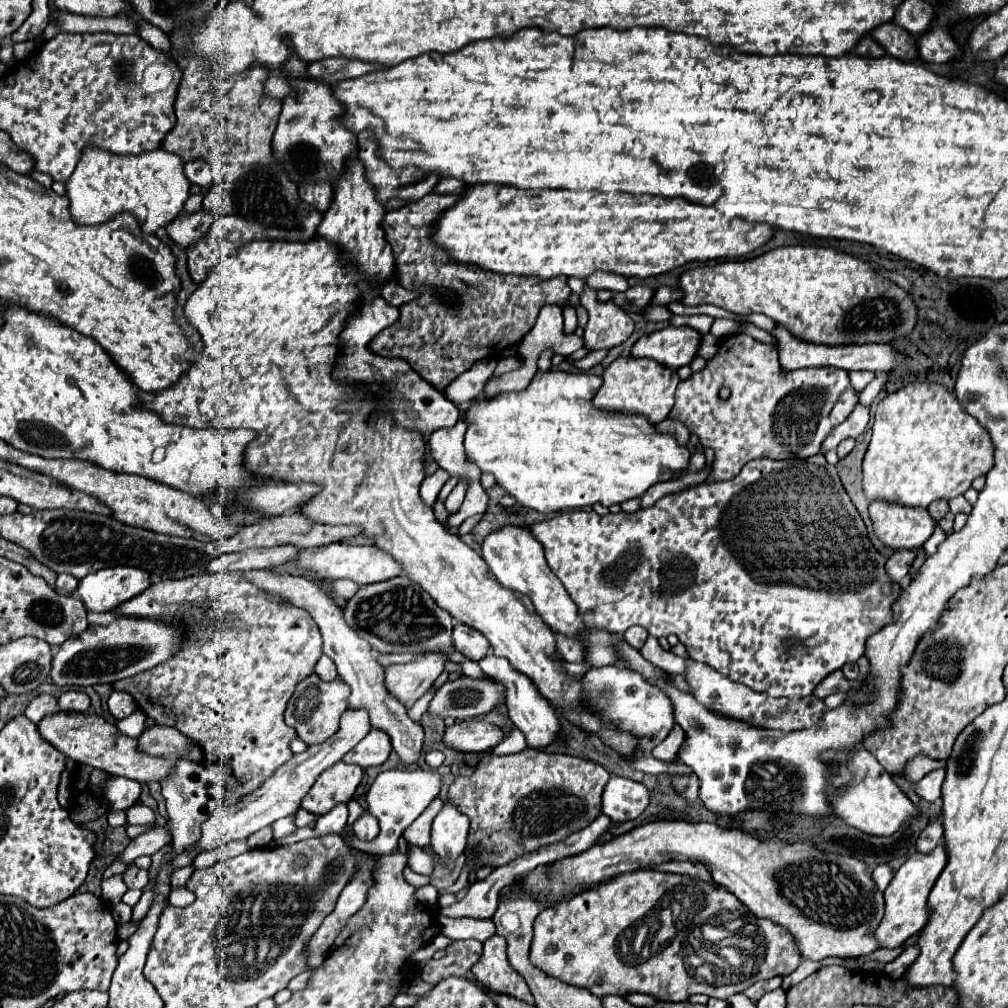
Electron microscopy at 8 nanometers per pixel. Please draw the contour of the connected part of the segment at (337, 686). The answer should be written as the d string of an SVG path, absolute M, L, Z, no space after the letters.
M311 673L295 687L295 693L285 709L285 723L295 727L299 739L308 746L323 743L339 729L341 713L347 709L347 697L349 689L339 677L333 681L323 681L317 673Z

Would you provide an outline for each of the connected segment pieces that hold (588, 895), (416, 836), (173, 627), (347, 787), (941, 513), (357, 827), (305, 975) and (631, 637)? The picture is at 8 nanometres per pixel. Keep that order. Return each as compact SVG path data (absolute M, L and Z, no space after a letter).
M631 871L631 873L623 873L617 875L609 881L603 881L597 887L591 887L587 891L577 893L575 897L559 903L559 905L551 905L547 909L543 909L537 917L535 917L535 933L533 933L533 943L531 943L531 951L529 951L529 959L535 967L539 967L541 971L549 973L551 977L557 977L561 981L567 981L571 985L583 985L587 989L591 989L591 993L595 993L597 997L601 995L623 995L623 993L647 993L647 995L655 995L661 1001L685 1001L685 997L693 995L693 993L703 993L709 997L719 997L719 999L727 999L735 993L743 993L747 987L751 987L753 983L761 981L761 979L771 979L775 975L789 975L793 973L799 963L801 963L801 953L795 945L795 939L791 937L791 933L787 933L783 927L775 925L773 921L767 919L757 919L733 893L727 893L727 889L723 887L713 887L707 885L705 881L699 881L695 877L687 877L687 875L673 875L673 873L663 873L663 871Z
M437 797L437 799L433 801L433 805L429 805L429 807L421 813L421 817L417 817L417 819L405 829L403 837L405 837L407 841L411 841L411 845L417 845L417 847L429 845L431 823L433 823L433 817L441 811L441 807L443 807L443 801Z
M187 611L173 621L117 617L109 625L89 625L83 633L79 633L79 637L71 637L71 641L65 641L53 655L51 681L59 687L97 685L115 683L141 671L149 671L185 649L189 635L193 633L193 625L195 619Z
M343 761L335 763L335 767L329 767L321 773L321 777L315 781L315 785L309 789L309 793L303 797L301 807L323 815L327 813L335 803L345 803L353 797L357 785L361 783L363 769L361 767L349 767Z
M933 501L929 507L927 507L929 515L935 519L935 521L941 521L945 517L945 513L949 511L947 509L947 501Z
M365 813L351 829L357 835L357 839L361 839L361 841L373 841L379 835L379 821L375 821L375 817L371 817L369 813Z
M307 969L307 971L303 971L301 975L293 977L287 987L289 987L291 991L301 991L301 989L305 989L305 987L307 987L307 981L311 979L311 975L313 975L315 971L317 971L317 969Z
M631 627L631 629L625 631L625 639L635 649L641 649L643 643L645 643L645 639L647 639L647 631L643 627Z

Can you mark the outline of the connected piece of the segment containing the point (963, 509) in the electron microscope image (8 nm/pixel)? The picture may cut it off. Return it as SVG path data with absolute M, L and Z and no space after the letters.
M963 495L951 499L951 501L949 501L949 509L951 509L953 513L971 513L971 505L969 505L969 501L967 501Z

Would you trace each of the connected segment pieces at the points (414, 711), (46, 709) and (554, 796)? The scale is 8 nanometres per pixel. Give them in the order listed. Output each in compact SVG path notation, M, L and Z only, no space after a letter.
M431 688L421 699L419 699L409 710L409 717L416 723L420 723L423 715L427 712L429 703L434 697L435 688Z
M39 695L39 697L35 697L35 699L29 703L29 707L25 709L25 715L27 715L33 723L37 723L39 717L43 717L43 715L47 715L47 713L55 713L55 711L59 711L57 699L55 699L55 697L49 697L49 695Z
M523 749L511 755L495 755L493 751L483 753L475 773L471 777L457 777L447 793L447 803L457 807L463 815L469 817L471 829L467 837L467 849L471 853L471 861L465 861L465 867L459 879L453 885L453 891L467 887L471 869L481 867L503 867L523 853L537 851L539 847L547 847L567 839L573 831L583 829L601 813L599 801L603 793L603 785L607 783L609 773L583 757L571 757L565 753L545 753L541 749Z

